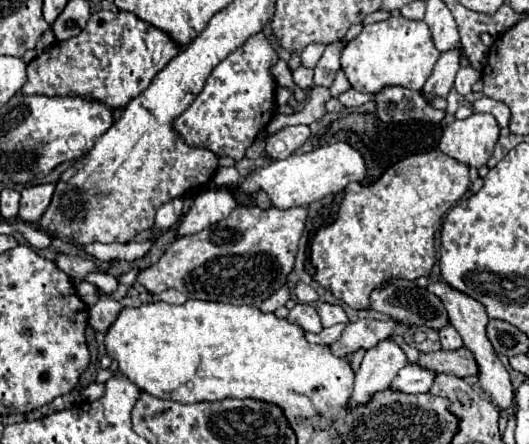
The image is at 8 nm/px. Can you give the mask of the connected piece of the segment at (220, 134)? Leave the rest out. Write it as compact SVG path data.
M264 33L252 35L242 47L230 53L210 73L202 93L194 103L174 119L172 129L190 147L202 147L216 157L232 157L240 161L246 157L246 149L256 141L264 127L276 115L276 79L272 67L278 63L278 53L270 45Z

